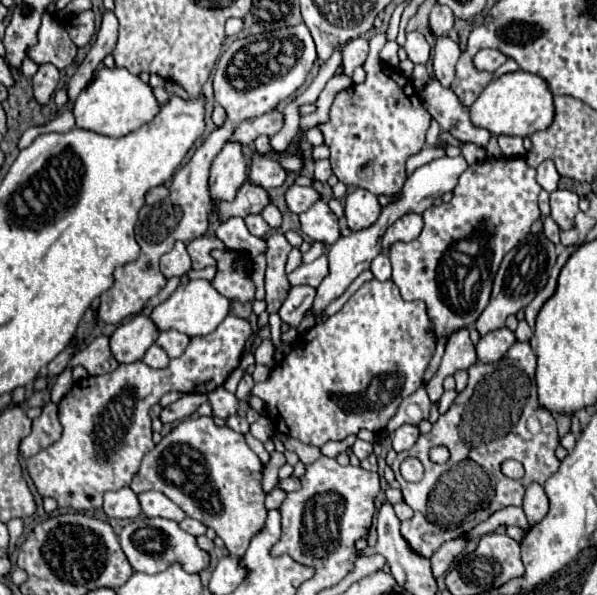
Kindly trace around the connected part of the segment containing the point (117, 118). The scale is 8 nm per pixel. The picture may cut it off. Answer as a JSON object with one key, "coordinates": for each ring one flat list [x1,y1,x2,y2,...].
{"coordinates":[[102,67,96,71,94,79,80,91,72,113,76,119,76,127,88,129,108,137,124,137,144,123,152,121,160,111,160,103,154,99,150,85,146,85,140,77,132,75,128,69,108,69]]}

